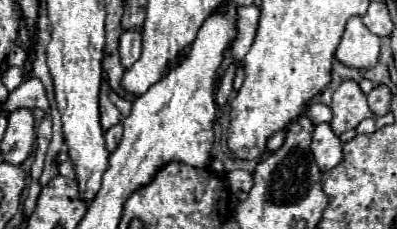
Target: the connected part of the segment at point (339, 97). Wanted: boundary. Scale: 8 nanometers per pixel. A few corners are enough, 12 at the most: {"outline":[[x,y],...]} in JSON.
{"outline":[[344,81],[332,95],[330,127],[342,135],[372,111],[358,83]]}

